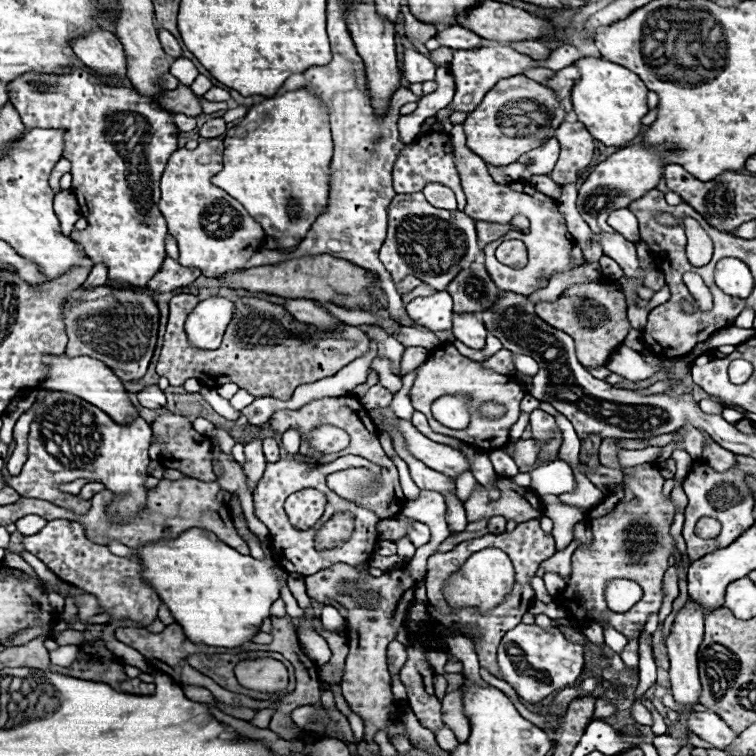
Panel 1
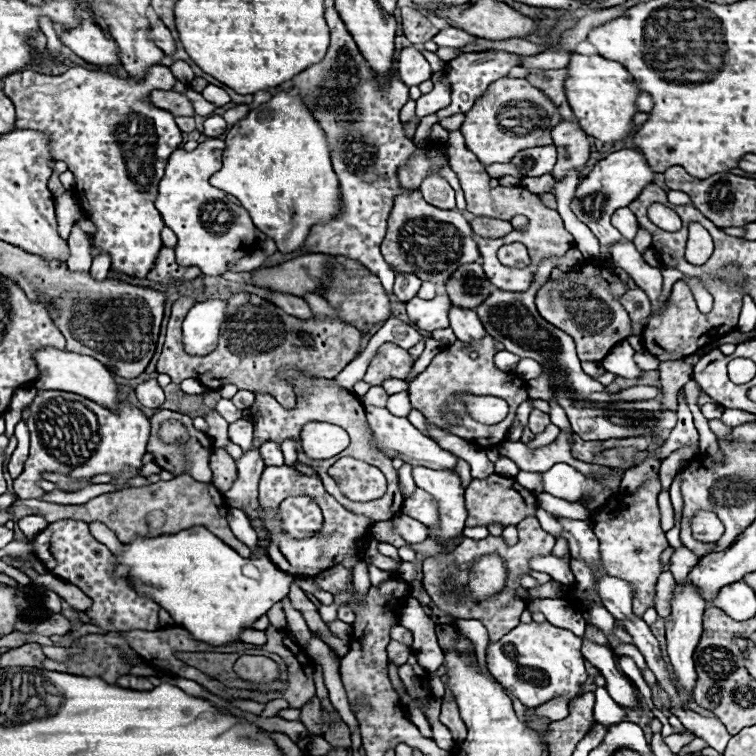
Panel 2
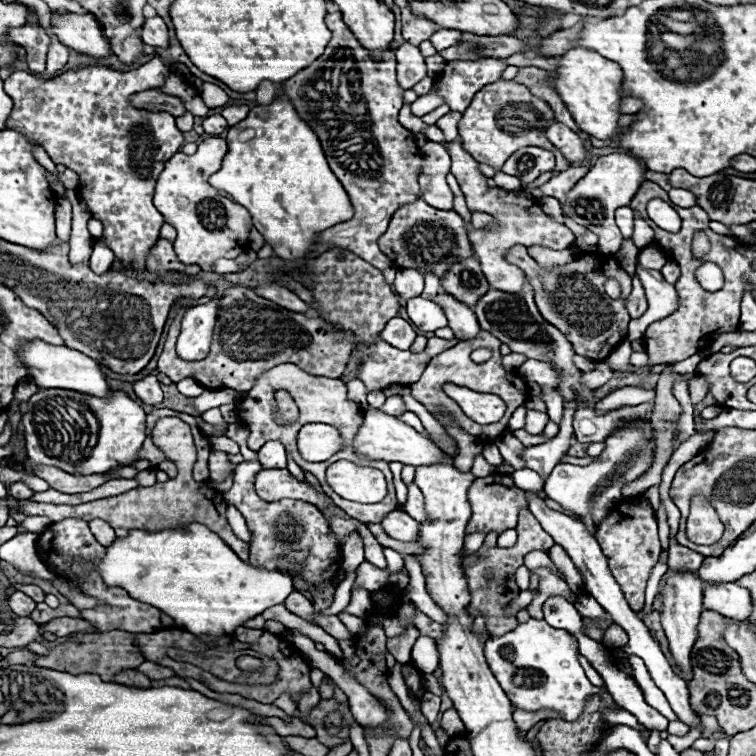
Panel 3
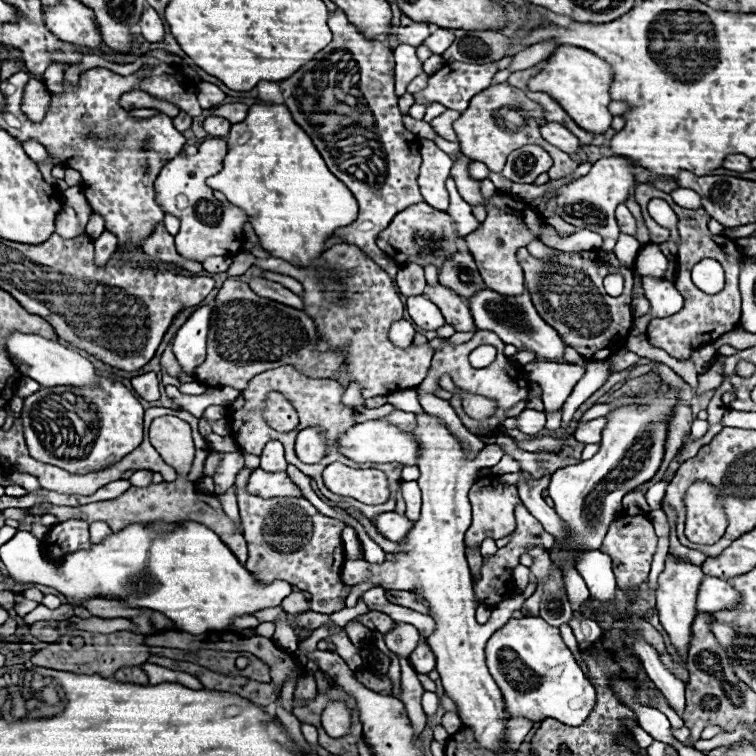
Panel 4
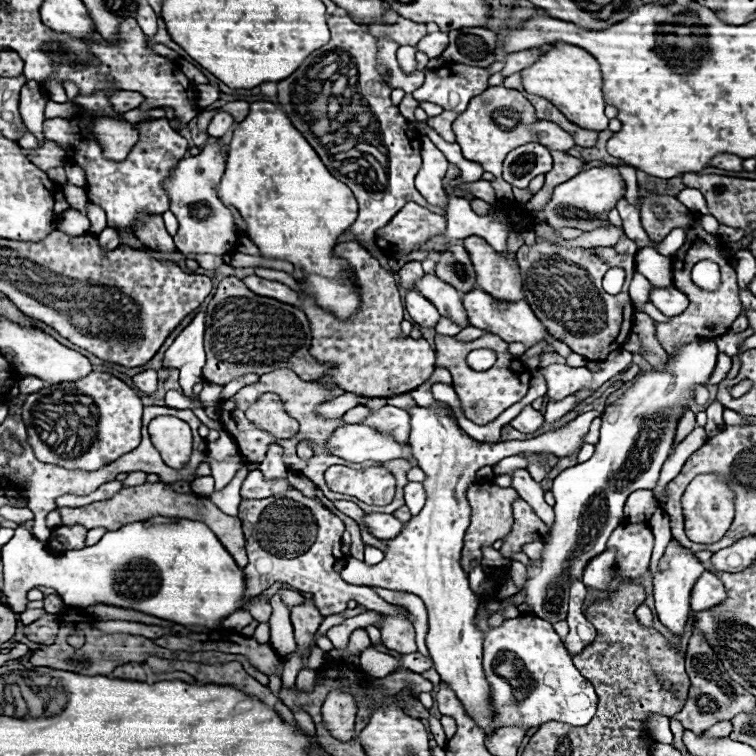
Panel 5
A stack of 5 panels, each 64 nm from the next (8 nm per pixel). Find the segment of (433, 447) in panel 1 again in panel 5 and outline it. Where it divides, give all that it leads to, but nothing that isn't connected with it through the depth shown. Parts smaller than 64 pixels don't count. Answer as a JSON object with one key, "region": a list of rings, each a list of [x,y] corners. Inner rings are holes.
{"region":[[[346,424],[338,428],[328,440],[326,448],[348,462],[388,462],[388,460],[410,460],[412,450],[410,444],[400,444],[392,438],[392,434],[380,432],[372,426],[364,424]]]}

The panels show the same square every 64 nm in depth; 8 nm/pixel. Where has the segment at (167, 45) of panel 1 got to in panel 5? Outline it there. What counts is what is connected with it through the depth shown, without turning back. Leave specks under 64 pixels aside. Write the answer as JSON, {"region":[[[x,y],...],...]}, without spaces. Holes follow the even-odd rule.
{"region":[[[148,4],[138,8],[136,20],[138,20],[138,26],[144,30],[144,34],[148,38],[152,38],[156,34],[156,30],[158,30],[158,16],[156,16],[156,12]]]}

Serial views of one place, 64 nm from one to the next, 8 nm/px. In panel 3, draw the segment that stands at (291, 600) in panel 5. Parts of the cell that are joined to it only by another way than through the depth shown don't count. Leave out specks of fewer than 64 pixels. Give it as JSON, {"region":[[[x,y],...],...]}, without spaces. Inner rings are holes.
{"region":[[[294,590],[294,592],[286,598],[284,606],[286,606],[292,614],[296,614],[296,616],[300,616],[300,618],[312,622],[312,624],[316,624],[316,622],[314,622],[314,618],[316,618],[316,610],[314,610],[312,602],[310,602],[302,592]]]}

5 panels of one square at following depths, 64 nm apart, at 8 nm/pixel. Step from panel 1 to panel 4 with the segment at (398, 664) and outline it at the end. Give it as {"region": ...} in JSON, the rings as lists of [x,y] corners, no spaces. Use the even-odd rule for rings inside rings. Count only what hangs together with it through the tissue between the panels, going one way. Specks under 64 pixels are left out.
{"region":[[[396,622],[392,632],[384,634],[384,640],[386,640],[386,646],[400,658],[408,658],[418,644],[416,628],[412,624],[400,624],[400,622]]]}

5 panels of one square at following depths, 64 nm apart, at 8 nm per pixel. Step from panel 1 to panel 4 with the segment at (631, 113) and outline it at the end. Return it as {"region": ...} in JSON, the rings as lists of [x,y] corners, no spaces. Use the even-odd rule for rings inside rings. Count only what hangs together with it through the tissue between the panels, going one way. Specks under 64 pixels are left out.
{"region":[[[560,46],[540,72],[528,82],[528,90],[532,92],[548,92],[558,104],[570,114],[570,118],[582,128],[592,134],[604,134],[612,126],[612,114],[608,112],[608,104],[612,102],[610,84],[612,84],[612,66],[598,58],[596,54],[578,48],[578,46]]]}

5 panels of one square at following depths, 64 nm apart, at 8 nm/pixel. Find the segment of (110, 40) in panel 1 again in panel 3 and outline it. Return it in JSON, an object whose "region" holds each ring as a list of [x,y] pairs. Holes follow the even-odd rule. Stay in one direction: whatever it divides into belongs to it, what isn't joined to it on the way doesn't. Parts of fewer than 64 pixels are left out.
{"region":[[[54,14],[52,16],[54,34],[62,44],[76,50],[78,54],[92,56],[96,60],[104,60],[112,56],[110,42],[102,34],[98,22],[92,14]]]}

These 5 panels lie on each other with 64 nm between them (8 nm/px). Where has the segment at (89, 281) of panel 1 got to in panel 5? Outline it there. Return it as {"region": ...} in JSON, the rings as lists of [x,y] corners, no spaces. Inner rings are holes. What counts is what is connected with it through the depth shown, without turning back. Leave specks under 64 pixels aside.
{"region":[[[106,228],[100,236],[98,236],[98,242],[100,242],[100,248],[102,250],[114,250],[116,246],[120,246],[120,232],[112,230],[112,228]]]}

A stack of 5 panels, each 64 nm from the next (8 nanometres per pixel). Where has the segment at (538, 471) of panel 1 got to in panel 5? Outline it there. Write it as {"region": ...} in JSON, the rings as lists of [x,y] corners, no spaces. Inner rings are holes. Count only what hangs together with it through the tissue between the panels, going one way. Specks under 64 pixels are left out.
{"region":[[[696,340],[696,342],[684,344],[680,348],[678,356],[670,356],[668,368],[664,368],[664,372],[658,372],[656,368],[650,372],[642,372],[638,376],[638,382],[620,400],[606,406],[606,410],[602,414],[600,442],[596,444],[594,456],[582,464],[566,468],[564,472],[560,472],[554,478],[552,494],[556,498],[556,504],[554,504],[556,522],[550,530],[550,542],[544,544],[542,562],[528,566],[528,582],[524,586],[524,590],[528,592],[526,602],[532,606],[534,616],[538,616],[550,624],[566,620],[570,584],[574,580],[582,578],[582,570],[590,558],[604,552],[606,540],[610,538],[612,530],[624,518],[622,508],[624,508],[628,494],[634,490],[640,490],[640,488],[652,490],[656,486],[658,476],[660,476],[660,468],[662,468],[664,460],[668,458],[668,454],[672,452],[672,442],[674,442],[678,418],[682,416],[684,408],[694,406],[694,404],[690,404],[694,398],[692,396],[694,384],[704,384],[708,380],[708,376],[712,374],[714,366],[716,366],[716,356],[718,356],[718,348],[716,348],[714,340]]]}

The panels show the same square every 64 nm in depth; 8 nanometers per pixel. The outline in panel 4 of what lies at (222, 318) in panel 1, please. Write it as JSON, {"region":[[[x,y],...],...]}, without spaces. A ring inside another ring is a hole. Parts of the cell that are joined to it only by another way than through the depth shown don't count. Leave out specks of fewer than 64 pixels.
{"region":[[[200,306],[198,310],[190,314],[190,318],[176,332],[172,350],[176,354],[176,360],[182,366],[180,382],[195,381],[194,368],[200,366],[206,358],[206,338],[208,338],[210,314],[212,314],[210,306]]]}

